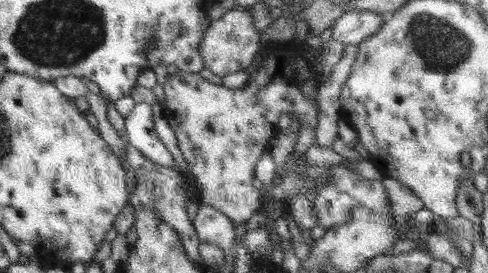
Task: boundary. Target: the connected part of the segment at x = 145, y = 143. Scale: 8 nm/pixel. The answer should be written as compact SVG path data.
M136 101L133 111L125 116L127 143L160 166L176 167L172 153L162 144L154 128L151 105L144 101Z

